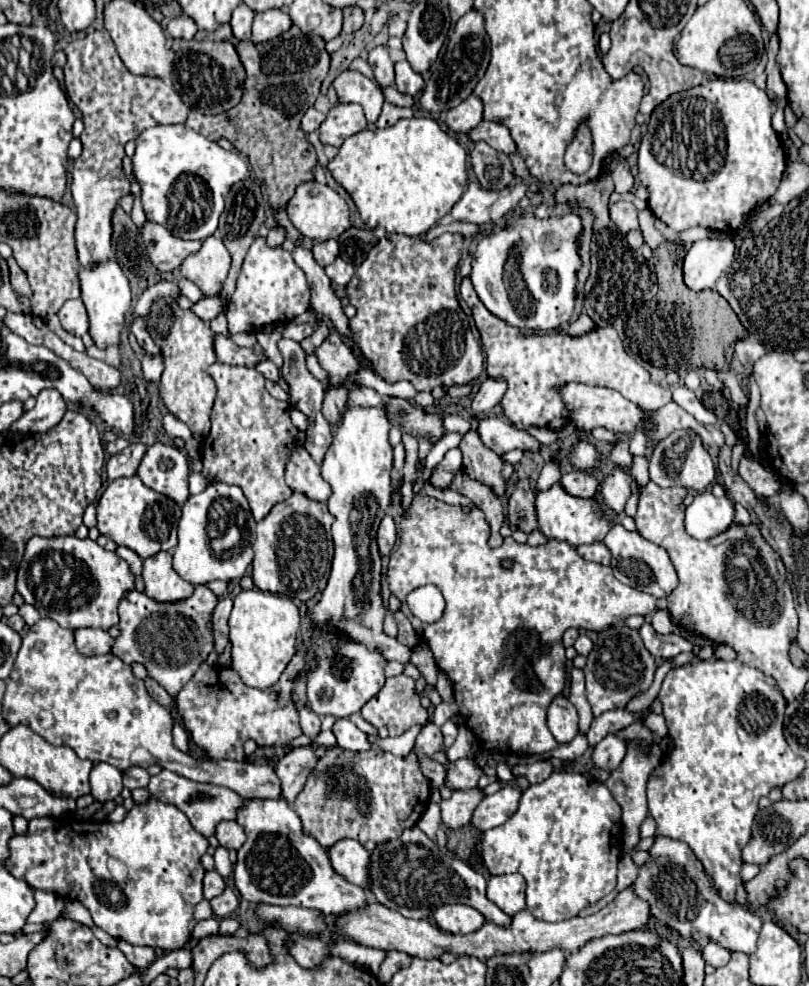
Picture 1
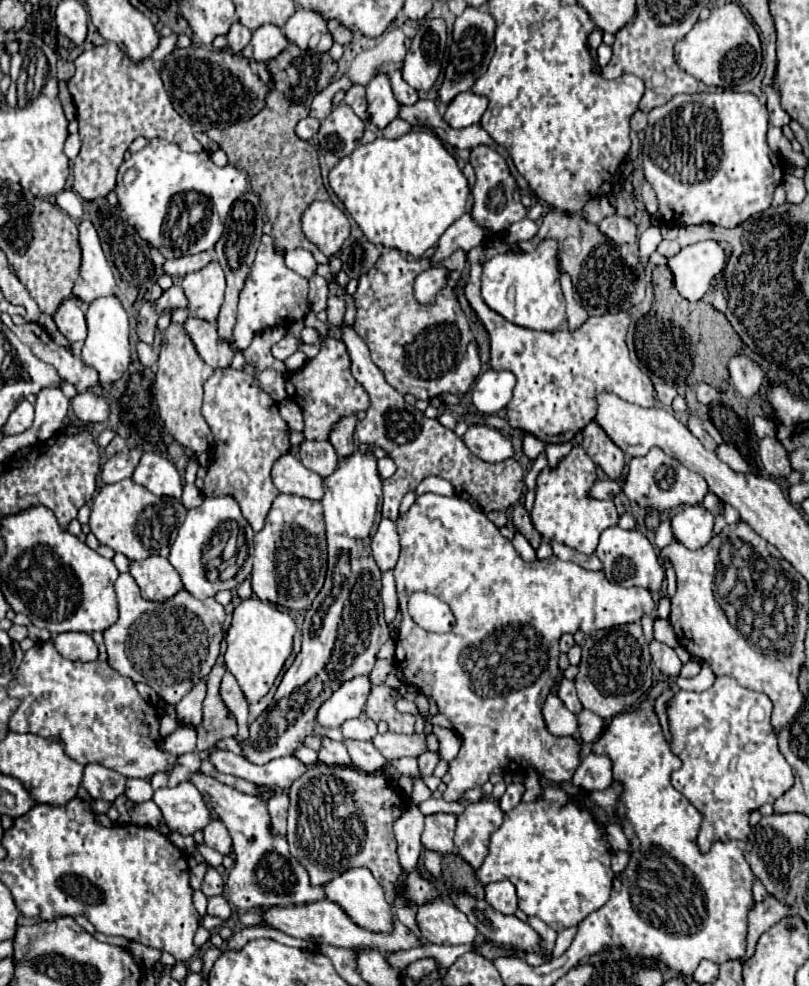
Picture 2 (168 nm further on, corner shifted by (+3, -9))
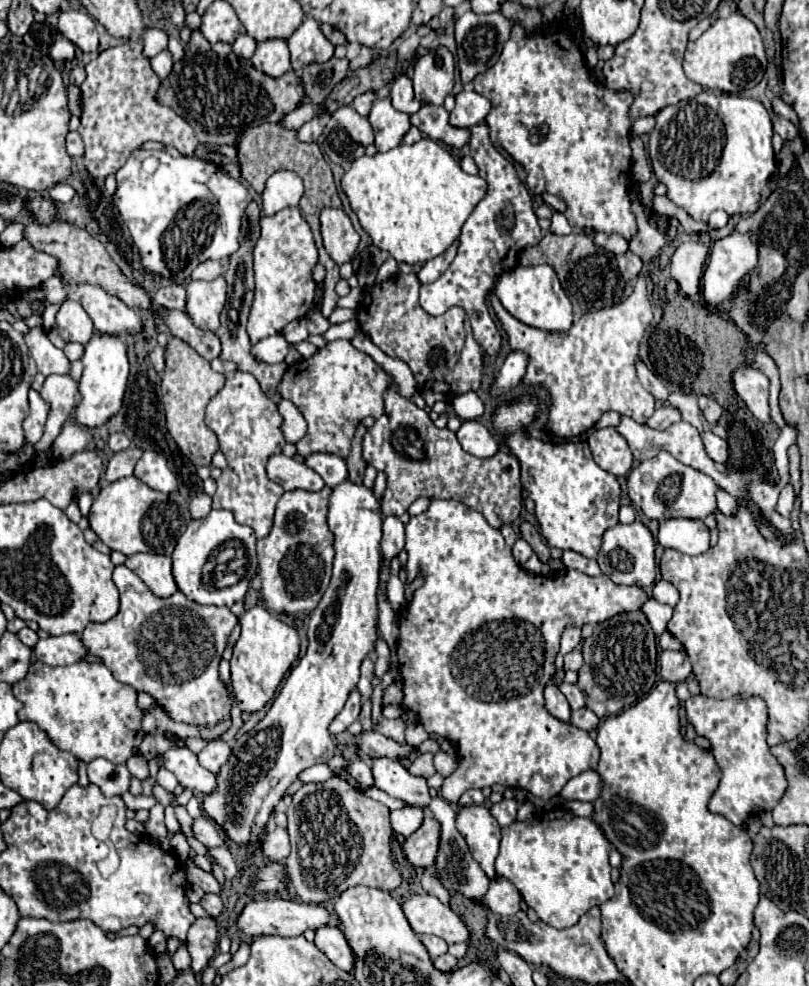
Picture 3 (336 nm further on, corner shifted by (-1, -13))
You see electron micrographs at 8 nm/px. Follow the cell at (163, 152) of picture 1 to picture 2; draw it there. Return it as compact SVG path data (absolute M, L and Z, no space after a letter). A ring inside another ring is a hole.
M153 138L147 148L131 154L131 158L119 166L115 192L119 200L119 214L135 228L135 232L145 242L149 242L167 260L171 260L171 258L181 258L181 256L211 250L217 244L217 240L223 234L225 218L233 202L247 192L247 176L245 172L237 170L231 164L219 168L211 160L209 152L191 154L191 152L183 152L179 146L167 140ZM131 166L139 170L139 176L131 184L125 184L123 174ZM191 190L195 190L195 194L203 194L203 198L211 202L211 210L207 210L207 226L203 226L199 234L195 234L195 230L183 230L179 222L175 222L175 226L167 226L167 214L171 214L171 202L175 202L179 194L191 194Z

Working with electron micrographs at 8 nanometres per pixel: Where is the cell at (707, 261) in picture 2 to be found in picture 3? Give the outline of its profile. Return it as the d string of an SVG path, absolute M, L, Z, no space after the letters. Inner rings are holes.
M683 242L671 256L671 278L677 280L681 290L697 300L701 292L703 266L707 264L709 246L703 242Z

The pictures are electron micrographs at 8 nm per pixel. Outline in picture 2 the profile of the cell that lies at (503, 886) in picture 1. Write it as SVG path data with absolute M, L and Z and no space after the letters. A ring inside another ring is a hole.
M509 880L485 884L485 900L487 900L497 912L503 912L503 914L515 914L515 910L517 910L515 886L513 886Z

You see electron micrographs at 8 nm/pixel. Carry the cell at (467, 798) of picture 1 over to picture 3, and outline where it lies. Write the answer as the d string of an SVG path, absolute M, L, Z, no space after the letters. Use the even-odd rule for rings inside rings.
M425 814L425 822L417 832L413 832L405 840L403 850L413 866L431 868L435 864L435 854L439 850L439 822Z

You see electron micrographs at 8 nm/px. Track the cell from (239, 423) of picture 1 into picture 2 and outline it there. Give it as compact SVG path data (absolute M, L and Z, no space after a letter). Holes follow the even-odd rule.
M217 368L205 382L203 416L215 436L213 460L205 476L203 494L207 498L233 496L241 506L245 520L259 532L271 502L279 496L279 490L271 480L271 466L291 448L287 422L279 416L277 402L257 386L255 378L233 368Z

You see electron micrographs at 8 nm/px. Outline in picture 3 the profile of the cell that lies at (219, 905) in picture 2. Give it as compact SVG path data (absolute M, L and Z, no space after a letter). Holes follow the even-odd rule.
M205 894L205 896L201 898L201 906L203 906L205 912L211 914L213 918L217 918L217 916L225 910L223 900L221 900L221 896L217 896L217 894Z

